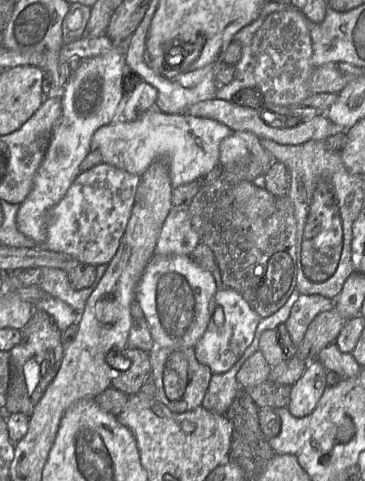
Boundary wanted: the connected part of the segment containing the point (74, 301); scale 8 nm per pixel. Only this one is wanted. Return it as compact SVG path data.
M41 268L41 280L39 287L49 295L52 295L68 304L79 317L85 309L86 302L98 283L76 290L70 283L67 272L61 269Z

